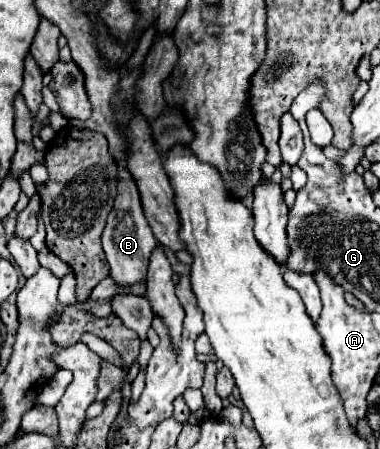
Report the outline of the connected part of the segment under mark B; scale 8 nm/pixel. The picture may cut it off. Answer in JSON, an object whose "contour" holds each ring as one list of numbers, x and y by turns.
{"contour":[[117,165,117,169,119,169,117,197,115,197,115,205,107,217,107,225,103,229,101,241,103,241,103,251,105,251,109,267,111,267,111,277,117,283,131,285,131,283,139,283,145,277,149,257,159,243,155,241,151,227,147,225,147,219,143,215,141,197,139,197,135,179,131,177,131,173,127,173,127,169,123,165]]}

